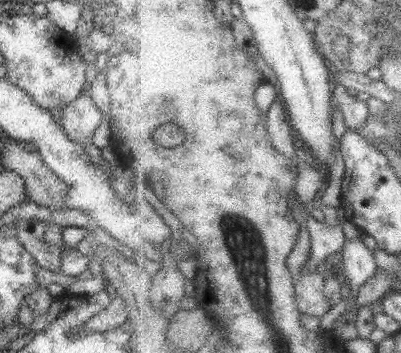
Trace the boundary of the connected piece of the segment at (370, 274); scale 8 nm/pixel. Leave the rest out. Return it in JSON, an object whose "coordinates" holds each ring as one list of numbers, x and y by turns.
{"coordinates":[[360,238,347,241,343,262,344,271,342,273,350,279,350,285,355,294,380,272,375,253]]}

